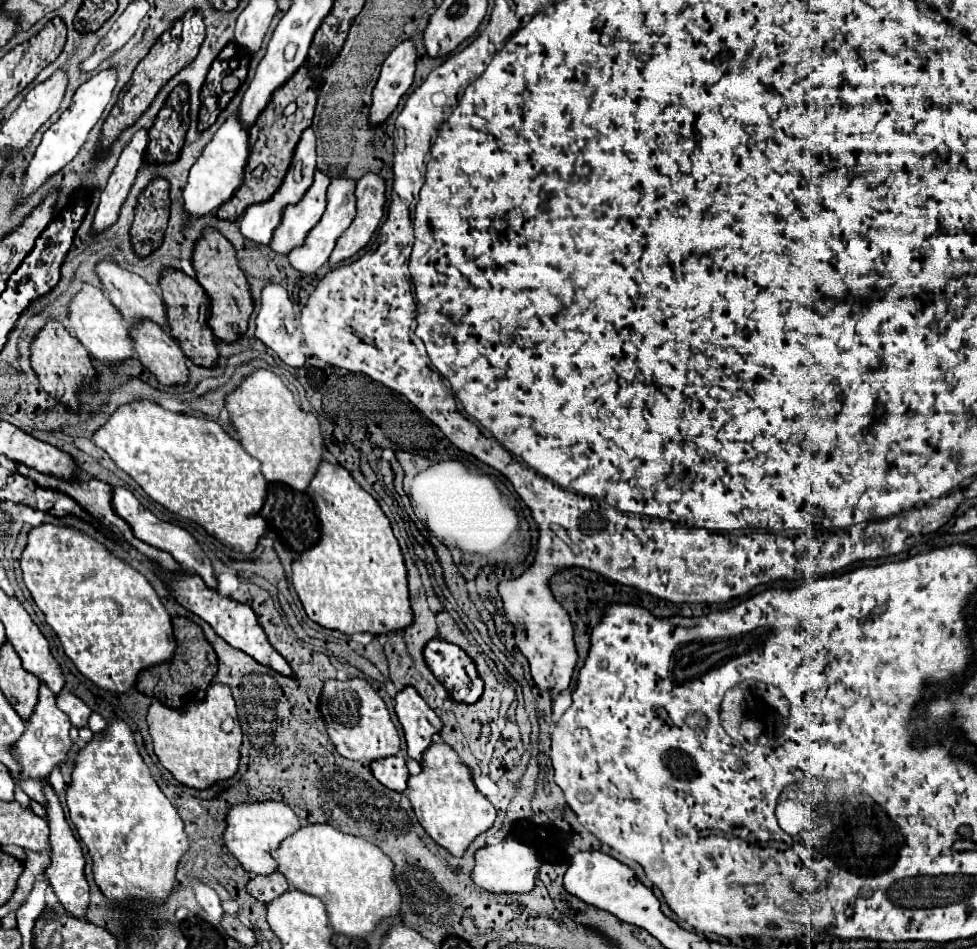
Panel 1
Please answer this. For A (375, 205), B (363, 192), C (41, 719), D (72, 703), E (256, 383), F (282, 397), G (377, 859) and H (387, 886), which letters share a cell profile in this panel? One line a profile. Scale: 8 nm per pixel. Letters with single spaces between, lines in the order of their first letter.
A B
C
D
E F
G H

